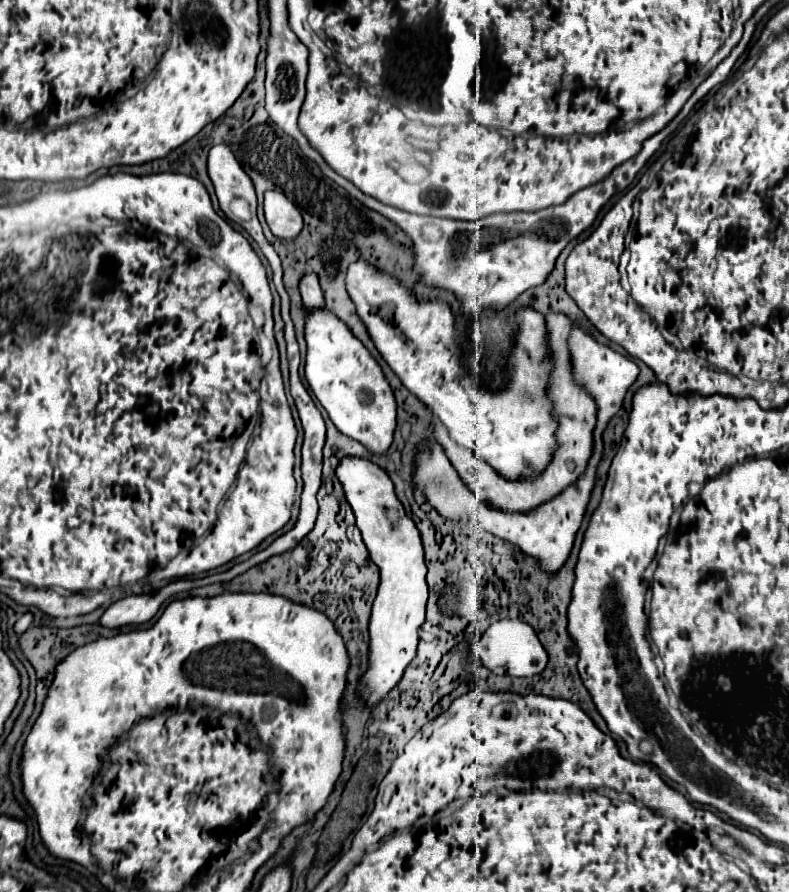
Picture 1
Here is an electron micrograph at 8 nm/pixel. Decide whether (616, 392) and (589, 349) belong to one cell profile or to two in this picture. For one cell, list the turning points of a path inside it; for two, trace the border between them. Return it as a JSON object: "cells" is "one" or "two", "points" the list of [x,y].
{"cells":"one","points":[[604,365]]}

